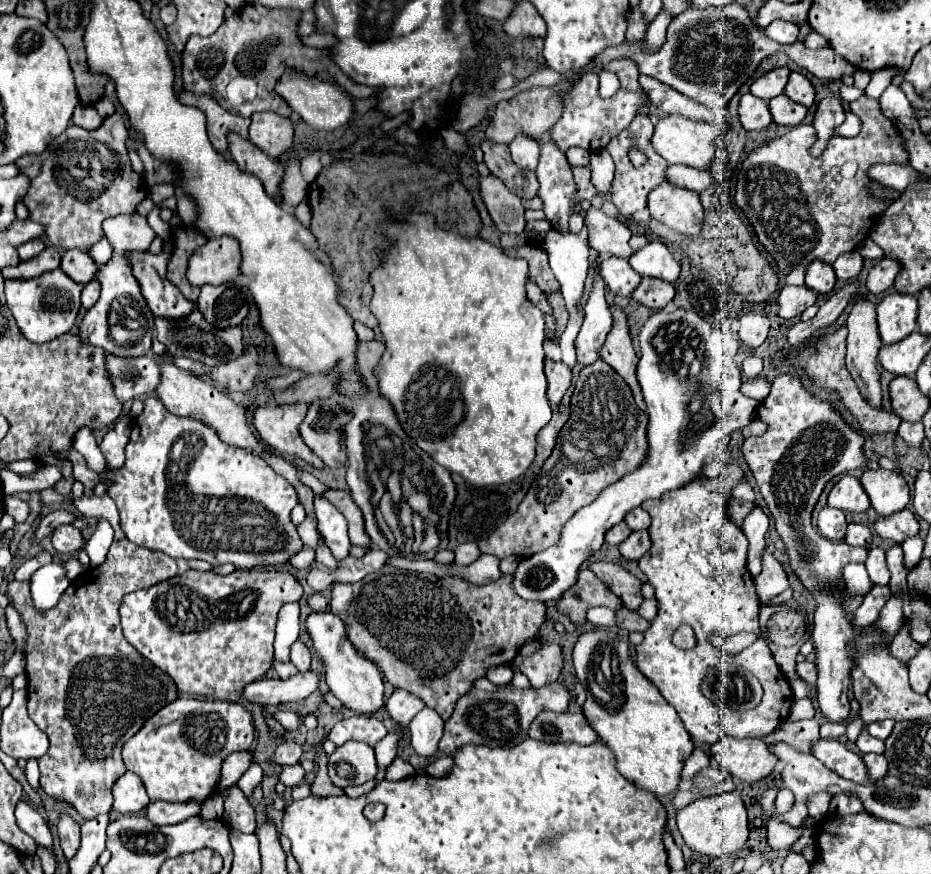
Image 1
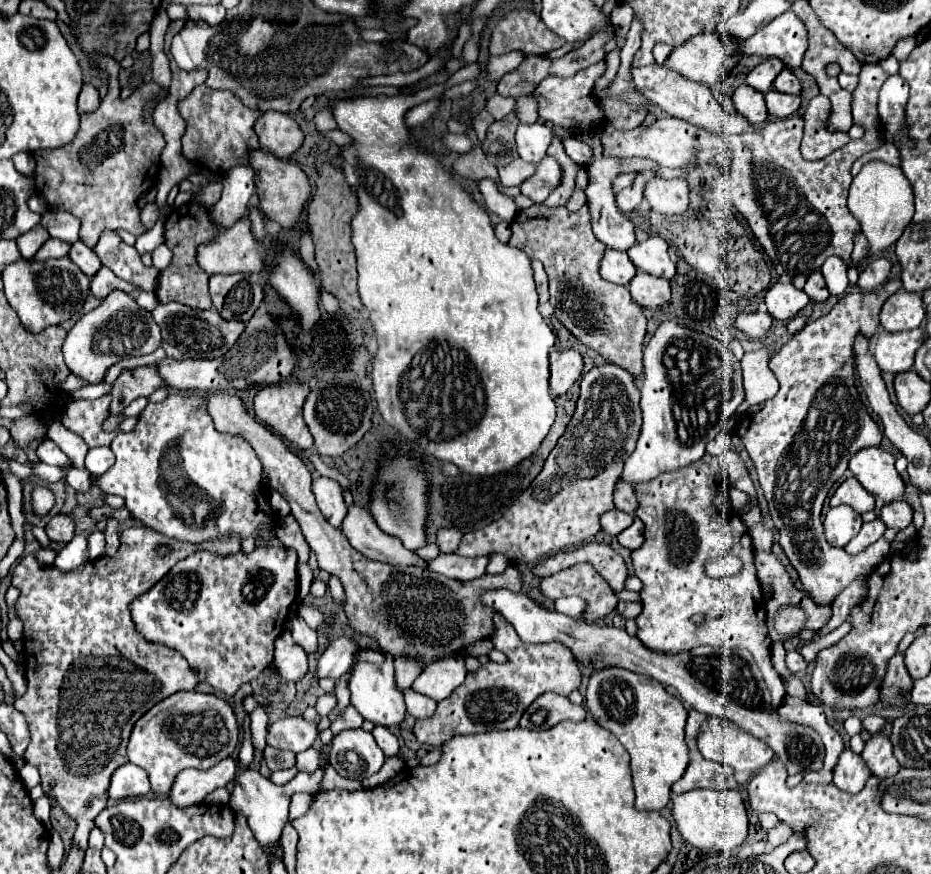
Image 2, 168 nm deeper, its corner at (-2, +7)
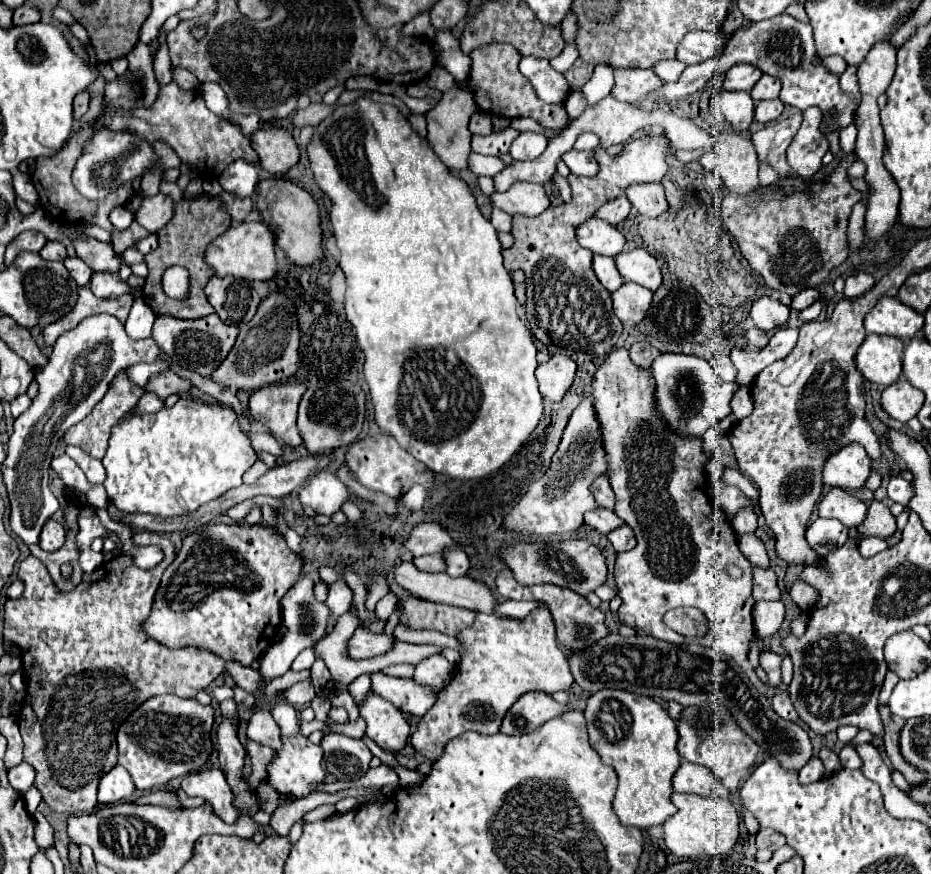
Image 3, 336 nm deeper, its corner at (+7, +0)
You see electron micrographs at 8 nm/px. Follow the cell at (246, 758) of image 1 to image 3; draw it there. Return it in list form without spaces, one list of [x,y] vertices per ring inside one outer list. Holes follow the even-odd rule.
[[[209,768],[189,774],[181,780],[181,790],[187,796],[199,796],[211,802],[221,820],[231,824],[237,820],[237,810],[233,808],[233,792],[221,770]]]

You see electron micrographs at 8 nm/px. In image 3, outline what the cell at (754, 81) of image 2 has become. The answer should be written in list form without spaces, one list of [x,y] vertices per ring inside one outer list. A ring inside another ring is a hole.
[[[735,64],[723,82],[723,90],[751,90],[757,80],[763,76],[763,72],[757,66],[751,64]]]

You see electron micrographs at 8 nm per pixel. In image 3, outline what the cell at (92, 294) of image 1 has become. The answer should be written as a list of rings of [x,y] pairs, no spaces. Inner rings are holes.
[[[93,274],[91,282],[89,282],[89,288],[91,292],[97,296],[97,298],[119,298],[123,294],[131,294],[135,296],[135,290],[129,286],[129,282],[123,282],[117,276],[109,276],[109,274]]]

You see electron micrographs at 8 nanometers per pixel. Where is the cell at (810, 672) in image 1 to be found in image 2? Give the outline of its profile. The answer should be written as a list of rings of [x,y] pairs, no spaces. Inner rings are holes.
[[[788,651],[788,653],[786,653],[786,667],[788,667],[792,673],[800,673],[800,671],[806,669],[806,663],[804,663],[804,659],[800,657],[798,651]]]

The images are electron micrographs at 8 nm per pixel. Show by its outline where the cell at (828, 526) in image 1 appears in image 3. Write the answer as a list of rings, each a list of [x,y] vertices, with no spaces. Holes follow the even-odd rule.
[[[817,518],[807,528],[807,542],[809,546],[823,558],[837,550],[849,536],[849,530],[837,518]]]

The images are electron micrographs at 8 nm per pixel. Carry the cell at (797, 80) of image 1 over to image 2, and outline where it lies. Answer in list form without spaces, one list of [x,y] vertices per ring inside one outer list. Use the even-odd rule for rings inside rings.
[[[786,67],[780,71],[780,75],[774,79],[774,85],[772,85],[776,91],[782,91],[782,93],[790,93],[790,95],[800,95],[800,81],[794,77],[794,73]]]

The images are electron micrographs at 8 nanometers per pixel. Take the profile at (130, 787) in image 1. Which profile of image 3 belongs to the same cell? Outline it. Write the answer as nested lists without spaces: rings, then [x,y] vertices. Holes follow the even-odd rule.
[[[115,766],[111,772],[107,772],[101,778],[99,784],[99,802],[101,804],[113,804],[121,800],[133,798],[135,784],[131,780],[131,774],[123,766]]]

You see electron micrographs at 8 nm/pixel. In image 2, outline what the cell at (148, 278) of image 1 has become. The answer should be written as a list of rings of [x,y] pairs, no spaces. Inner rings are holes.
[[[114,231],[102,233],[98,245],[94,247],[102,265],[114,271],[116,277],[130,281],[138,287],[138,291],[156,291],[158,271],[154,267],[146,267],[140,261],[140,255],[134,247],[126,245]]]

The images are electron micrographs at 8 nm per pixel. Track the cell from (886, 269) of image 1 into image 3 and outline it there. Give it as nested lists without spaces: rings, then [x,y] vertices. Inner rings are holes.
[[[859,272],[859,274],[853,274],[845,280],[845,296],[847,298],[857,298],[861,294],[865,294],[869,288],[873,288],[875,280],[871,274],[867,272]]]

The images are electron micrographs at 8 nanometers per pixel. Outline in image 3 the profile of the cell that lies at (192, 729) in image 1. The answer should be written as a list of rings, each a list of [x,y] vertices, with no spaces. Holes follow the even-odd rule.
[[[165,694],[141,704],[117,732],[119,764],[131,774],[137,790],[151,792],[153,786],[205,768],[213,752],[213,718],[213,708],[199,704],[195,698],[185,700]]]

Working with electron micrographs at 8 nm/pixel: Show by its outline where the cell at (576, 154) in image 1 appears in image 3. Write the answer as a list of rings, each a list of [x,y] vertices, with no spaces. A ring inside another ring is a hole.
[[[569,150],[561,156],[561,160],[569,166],[571,174],[577,176],[593,176],[597,172],[597,162],[593,158],[593,152],[585,150]]]

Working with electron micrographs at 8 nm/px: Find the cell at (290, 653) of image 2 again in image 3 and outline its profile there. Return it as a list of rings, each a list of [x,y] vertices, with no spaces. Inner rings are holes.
[[[299,682],[299,684],[293,684],[289,688],[283,690],[285,694],[285,700],[293,706],[303,706],[303,704],[309,704],[313,698],[315,698],[315,692],[313,692],[313,686],[311,682]]]

